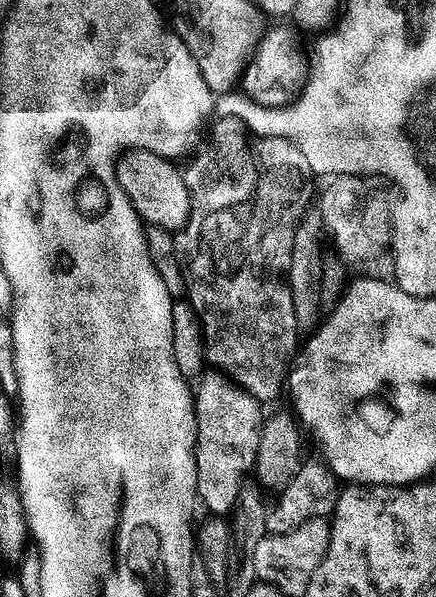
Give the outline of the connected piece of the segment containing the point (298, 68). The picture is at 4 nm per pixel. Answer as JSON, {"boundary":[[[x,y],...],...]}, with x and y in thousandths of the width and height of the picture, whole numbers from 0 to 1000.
{"boundary":[[[635,35],[610,47],[601,79],[560,114],[553,129],[560,157],[612,186],[672,174],[688,162],[706,129],[709,99],[690,82],[688,54],[674,40],[663,39]]]}

